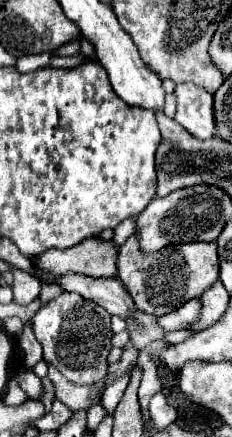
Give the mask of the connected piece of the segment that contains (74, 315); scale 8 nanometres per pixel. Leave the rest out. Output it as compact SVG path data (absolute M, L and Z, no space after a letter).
M62 293L32 317L36 339L44 349L44 359L76 385L96 385L108 375L108 353L112 349L110 315L96 303L76 293Z

